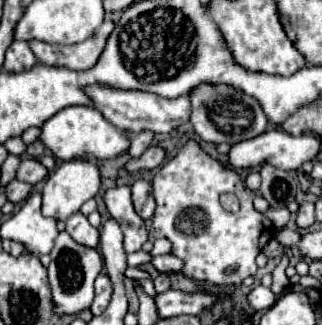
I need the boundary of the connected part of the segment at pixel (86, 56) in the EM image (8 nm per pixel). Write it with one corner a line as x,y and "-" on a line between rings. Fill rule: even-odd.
105,21
91,37
87,37
81,43
75,45
51,45
43,41
29,41
31,51
35,53
37,61
49,67
67,67
73,71
87,71
91,69
99,55
103,53
103,47
107,45
107,39
111,31
115,29
113,21

